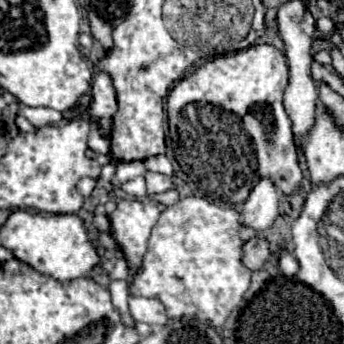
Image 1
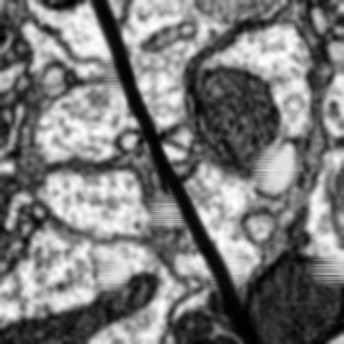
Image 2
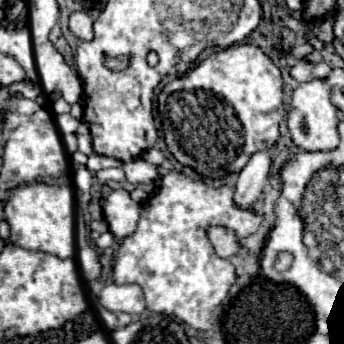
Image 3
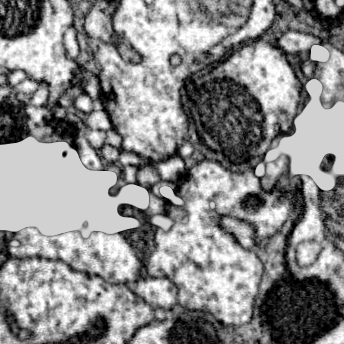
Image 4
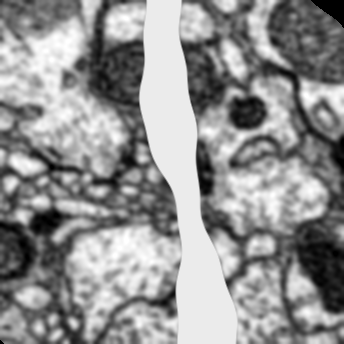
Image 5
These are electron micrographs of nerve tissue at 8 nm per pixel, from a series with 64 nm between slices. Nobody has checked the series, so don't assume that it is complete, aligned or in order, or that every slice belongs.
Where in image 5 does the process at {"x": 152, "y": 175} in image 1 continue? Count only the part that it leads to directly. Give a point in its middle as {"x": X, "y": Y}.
{"x": 144, "y": 152}

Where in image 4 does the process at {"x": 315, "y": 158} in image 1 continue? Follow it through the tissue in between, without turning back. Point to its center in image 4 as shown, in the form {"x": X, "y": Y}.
{"x": 327, "y": 100}

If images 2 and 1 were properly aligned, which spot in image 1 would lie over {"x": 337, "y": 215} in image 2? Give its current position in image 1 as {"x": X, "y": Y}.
{"x": 320, "y": 240}

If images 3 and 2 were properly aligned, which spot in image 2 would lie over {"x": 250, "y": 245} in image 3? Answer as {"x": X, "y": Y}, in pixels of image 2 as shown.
{"x": 278, "y": 227}

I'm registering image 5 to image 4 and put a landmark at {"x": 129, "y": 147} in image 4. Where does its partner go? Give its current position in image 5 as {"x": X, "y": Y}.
{"x": 102, "y": 173}

